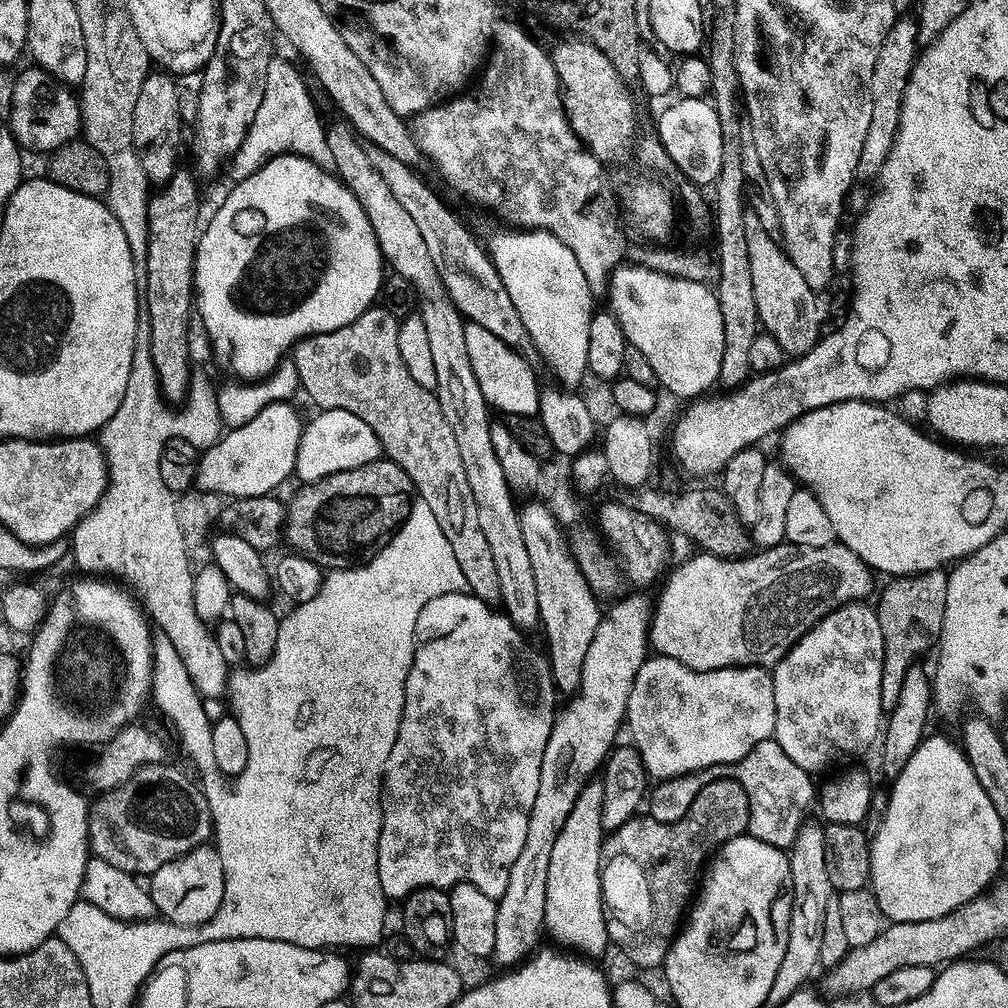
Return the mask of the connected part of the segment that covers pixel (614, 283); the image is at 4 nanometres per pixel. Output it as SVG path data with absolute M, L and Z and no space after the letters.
M621 266L610 277L612 292L611 311L620 323L624 339L631 347L646 354L646 362L654 366L654 374L659 387L681 396L684 402L692 402L711 393L719 385L722 370L723 351L726 350L726 330L723 328L723 316L720 299L708 284L686 282L662 274L654 274L645 268Z

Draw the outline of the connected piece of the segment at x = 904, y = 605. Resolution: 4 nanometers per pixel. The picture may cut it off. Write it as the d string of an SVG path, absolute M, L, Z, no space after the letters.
M944 570L924 572L911 578L896 578L875 605L876 616L882 626L884 639L884 673L882 674L882 702L891 710L902 693L906 674L917 663L919 656L933 651L944 629L946 594L949 573Z

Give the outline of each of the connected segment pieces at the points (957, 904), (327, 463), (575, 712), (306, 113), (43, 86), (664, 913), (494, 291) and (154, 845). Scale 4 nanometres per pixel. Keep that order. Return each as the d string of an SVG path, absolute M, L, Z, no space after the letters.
M929 735L918 746L917 752L910 758L910 762L906 763L906 768L902 770L901 776L894 781L891 788L892 797L888 800L888 809L884 812L884 821L880 824L880 833L874 836L871 841L872 874L870 891L876 898L883 919L892 924L933 922L934 919L944 918L944 916L950 915L951 912L966 906L972 900L988 892L993 887L994 881L1000 876L998 874L1000 872L1000 859L1004 856L1006 821L998 814L998 810L994 810L994 802L990 802L986 790L982 790L982 782L978 782L978 774L974 774L967 756L964 755L963 747L959 743L951 744L944 736Z
M324 410L316 415L320 416L307 421L298 450L294 476L296 480L300 479L301 485L317 484L334 474L358 470L358 466L373 464L375 460L381 459L382 449L378 434L374 434L374 430L370 430L370 426L362 422L362 418L346 410Z
M632 596L629 598L629 600L624 600L621 602L621 604L614 605L613 608L609 610L609 612L607 609L606 615L603 617L603 619L601 619L600 625L598 626L598 632L594 634L594 642L590 642L590 646L588 647L588 653L586 654L586 658L584 659L584 665L582 666L582 670L580 671L579 691L576 692L576 694L571 697L570 702L572 702L572 704L566 705L565 708L563 705L562 711L559 713L559 715L557 715L555 724L553 726L553 732L550 734L550 742L546 746L546 754L542 758L542 778L540 779L540 785L538 786L538 798L534 798L534 810L530 814L530 830L526 834L526 846L525 848L522 849L522 855L518 857L518 862L514 862L514 870L510 870L510 886L506 890L506 894L503 896L502 899L498 901L498 938L496 939L496 951L494 953L494 960L497 960L497 962L500 964L508 964L504 966L519 966L525 963L525 961L527 961L529 957L531 957L533 953L535 953L537 949L541 947L540 935L543 937L546 932L546 929L544 927L544 919L546 918L546 882L550 878L550 857L554 855L554 842L558 842L558 834L562 834L562 826L566 826L566 818L570 818L570 814L574 810L574 806L578 802L578 798L582 794L582 790L584 789L584 787L586 787L587 784L592 783L594 777L597 775L597 773L601 771L602 765L605 765L607 763L609 756L612 755L614 749L617 747L618 741L616 741L616 739L619 738L620 732L622 736L622 729L625 727L626 721L628 719L628 707L630 706L630 690L634 690L634 682L638 678L638 670L642 670L642 666L645 664L646 661L650 659L650 631L652 629L652 614L653 614L653 609L651 608L651 605L647 604L647 602L644 601L643 598L640 596Z
M280 59L272 61L262 110L258 110L258 118L248 132L248 138L240 148L240 153L231 161L233 181L250 178L271 160L289 154L303 156L305 160L312 160L321 166L334 165L334 154L328 141L328 128L320 121L320 112L308 93L308 84L304 81L303 74L290 61Z
M29 66L16 80L12 88L12 120L10 127L12 135L16 137L16 143L21 149L32 152L45 152L51 154L57 152L62 146L73 143L82 132L82 104L71 87L65 86L59 80L54 79L49 72L42 68Z
M723 778L708 784L690 807L689 813L678 823L663 824L649 818L628 818L615 834L607 837L602 875L604 907L608 913L608 935L611 943L615 947L617 944L628 955L630 963L637 964L640 968L663 969L668 952L681 931L682 921L693 903L694 893L698 888L696 879L700 876L700 867L704 863L705 867L710 857L719 852L725 844L749 831L750 814L750 798L747 796L745 785L739 779L736 781Z
M382 149L369 151L372 165L390 190L394 198L407 211L410 218L417 223L422 238L429 249L430 258L434 261L435 269L442 278L447 292L451 296L457 310L471 323L478 324L490 330L500 341L506 342L512 348L522 352L533 349L529 331L522 323L510 294L506 291L505 283L498 274L497 266L493 263L489 251L478 242L469 228L444 204L443 200L414 172L411 165L394 158Z
M167 763L140 767L128 784L112 792L103 793L99 797L101 800L91 805L88 818L88 847L95 859L128 872L132 877L150 878L158 870L162 870L162 866L190 854L196 848L205 847L213 839L214 817L201 785L192 784L186 773L168 767Z

